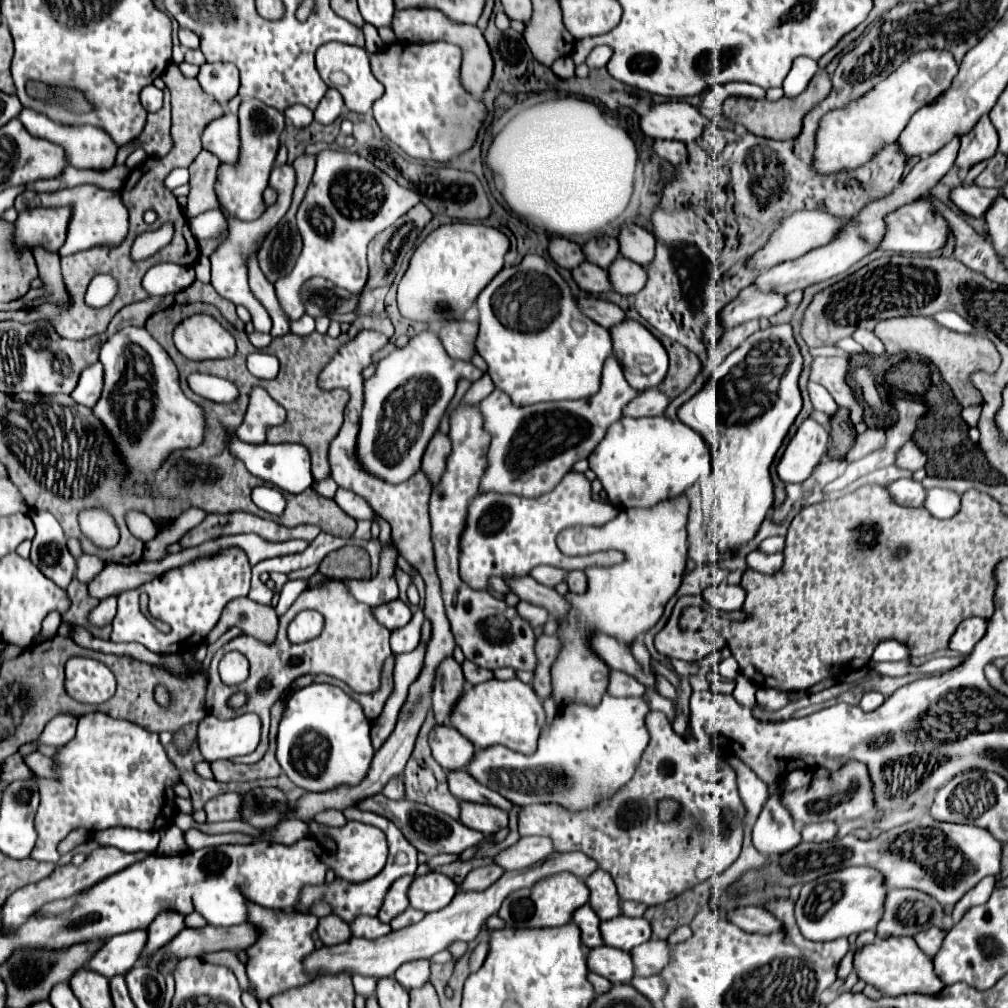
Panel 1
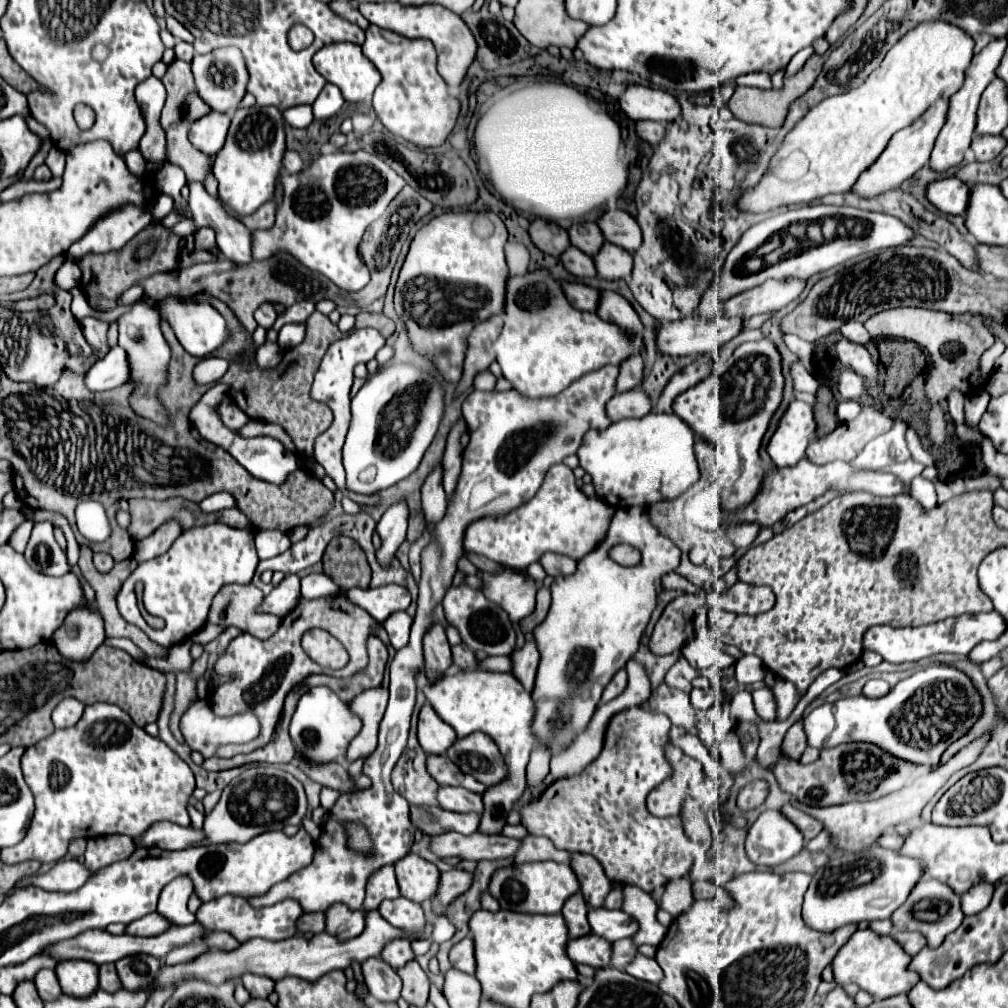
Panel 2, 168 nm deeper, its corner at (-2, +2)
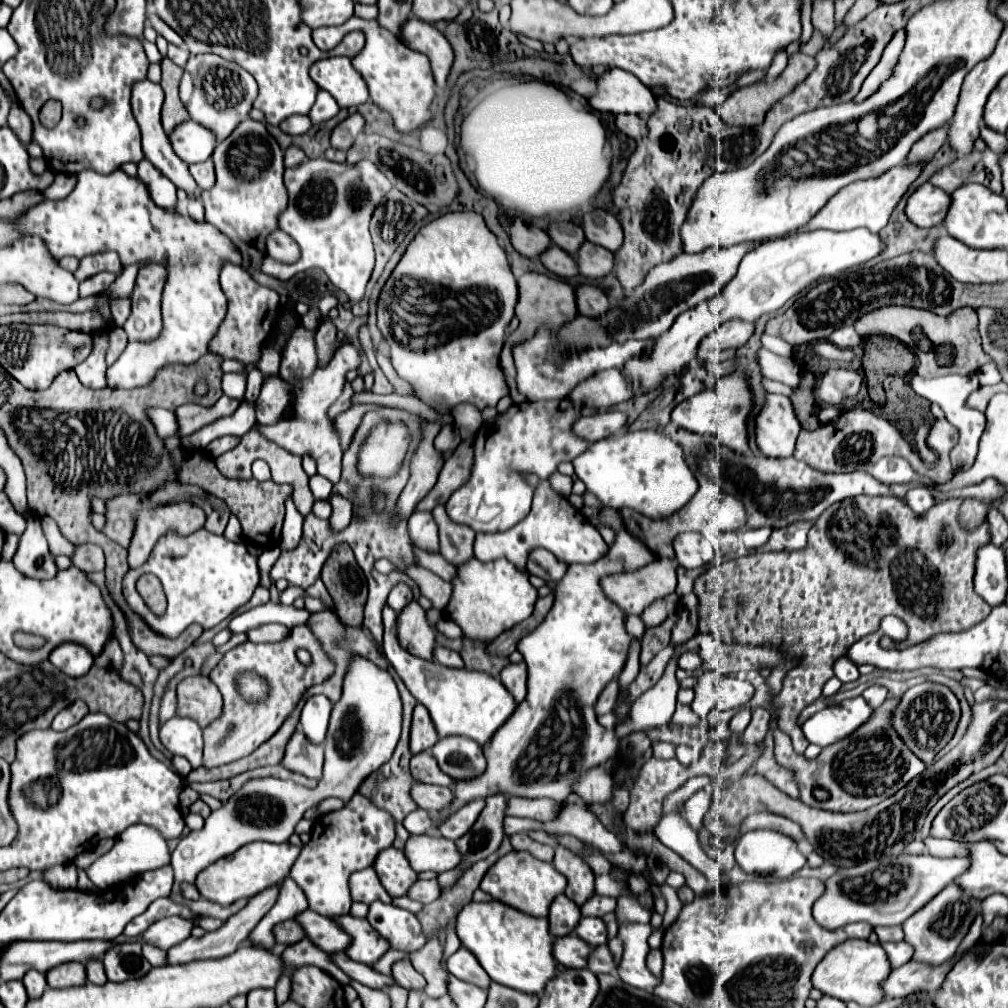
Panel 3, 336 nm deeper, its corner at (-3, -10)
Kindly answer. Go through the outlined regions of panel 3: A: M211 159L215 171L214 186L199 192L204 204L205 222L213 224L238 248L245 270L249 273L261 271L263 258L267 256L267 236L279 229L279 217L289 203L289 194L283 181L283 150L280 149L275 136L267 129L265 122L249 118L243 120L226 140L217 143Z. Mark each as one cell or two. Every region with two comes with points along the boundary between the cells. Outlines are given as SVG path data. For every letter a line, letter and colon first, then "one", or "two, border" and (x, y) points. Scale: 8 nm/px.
A: one

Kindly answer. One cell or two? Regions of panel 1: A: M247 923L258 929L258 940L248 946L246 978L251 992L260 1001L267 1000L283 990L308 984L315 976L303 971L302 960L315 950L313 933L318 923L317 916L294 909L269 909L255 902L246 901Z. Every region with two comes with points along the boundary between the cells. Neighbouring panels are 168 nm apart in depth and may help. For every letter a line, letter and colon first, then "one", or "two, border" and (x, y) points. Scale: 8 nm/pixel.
A: one

